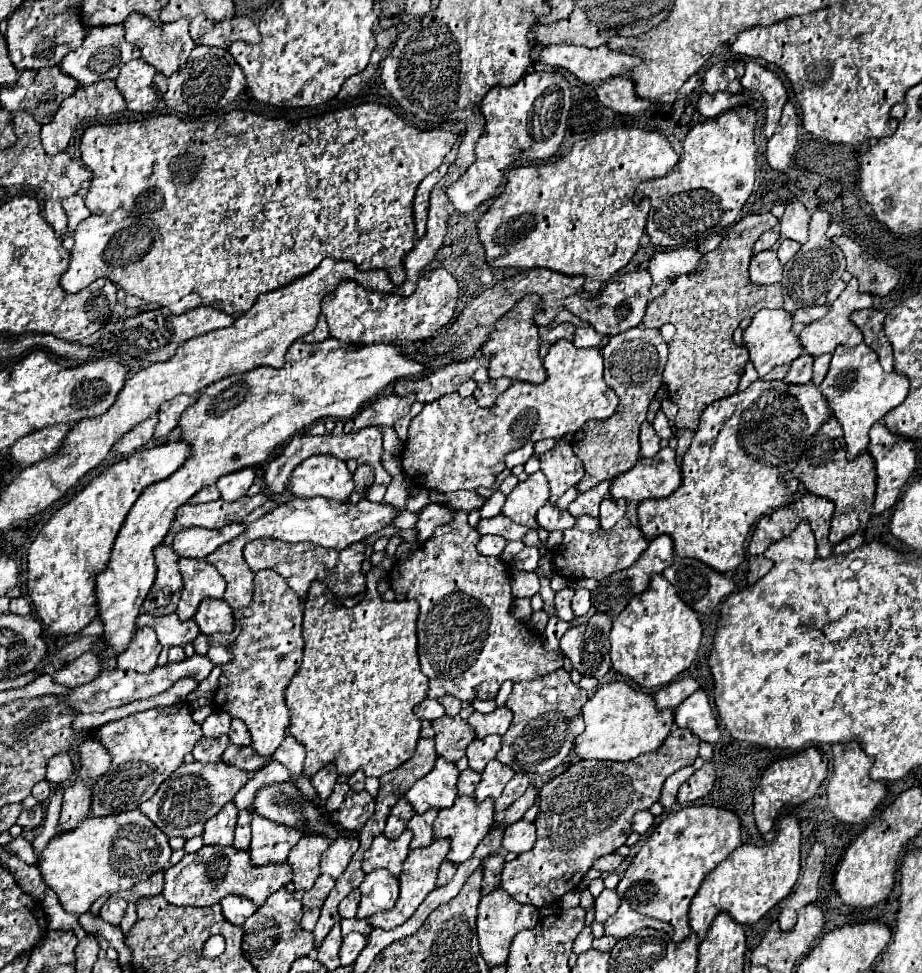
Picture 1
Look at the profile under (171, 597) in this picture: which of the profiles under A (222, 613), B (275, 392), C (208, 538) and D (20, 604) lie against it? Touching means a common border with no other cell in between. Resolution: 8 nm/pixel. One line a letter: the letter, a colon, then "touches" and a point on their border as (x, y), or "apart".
A: apart
B: touches (154, 577)
C: touches (175, 551)
D: apart

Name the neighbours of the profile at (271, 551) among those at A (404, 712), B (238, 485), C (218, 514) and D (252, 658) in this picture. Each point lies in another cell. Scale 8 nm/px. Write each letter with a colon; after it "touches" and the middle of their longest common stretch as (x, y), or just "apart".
A: touches (325, 585)
B: apart
C: apart
D: touches (282, 578)

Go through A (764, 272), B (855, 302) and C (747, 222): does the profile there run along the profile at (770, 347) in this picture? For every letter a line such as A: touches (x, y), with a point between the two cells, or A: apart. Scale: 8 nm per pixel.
A: apart
B: touches (801, 343)
C: touches (766, 308)

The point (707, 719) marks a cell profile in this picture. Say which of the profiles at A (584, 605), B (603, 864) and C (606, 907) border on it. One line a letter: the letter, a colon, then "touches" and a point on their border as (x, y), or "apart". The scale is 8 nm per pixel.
A: apart
B: apart
C: apart

